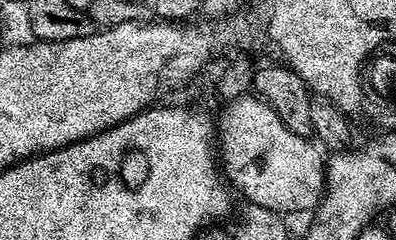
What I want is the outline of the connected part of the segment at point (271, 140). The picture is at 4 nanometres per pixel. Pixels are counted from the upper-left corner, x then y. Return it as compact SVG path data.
M243 94L237 98L231 99L230 104L222 112L222 117L219 115L216 120L216 144L220 149L220 168L224 173L225 179L229 181L235 189L239 188L240 191L246 195L245 199L249 203L255 204L256 206L264 206L264 210L272 210L279 214L287 214L286 212L306 212L309 213L314 210L318 203L321 201L323 192L326 186L326 163L327 161L322 158L323 149L319 147L313 139L305 136L297 136L292 134L292 130L288 130L288 126L284 126L284 122L280 122L280 118L274 110L266 105L266 101L259 98L254 94Z

